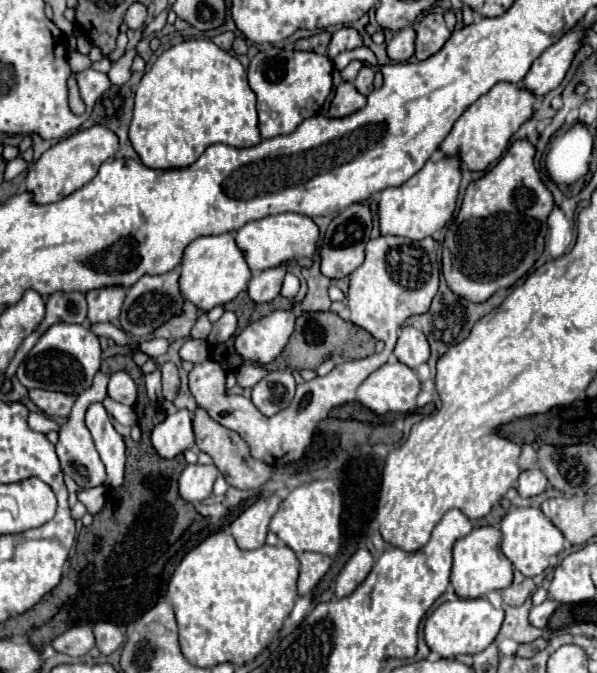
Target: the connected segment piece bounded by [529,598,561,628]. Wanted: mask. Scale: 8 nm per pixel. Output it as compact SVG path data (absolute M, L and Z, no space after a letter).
M547 598L543 604L539 604L539 606L533 606L533 608L531 608L529 622L531 622L533 626L537 626L537 628L545 628L545 626L547 626L547 622L549 622L549 618L551 618L551 614L553 614L559 606L561 606L561 604L559 604L557 600Z

